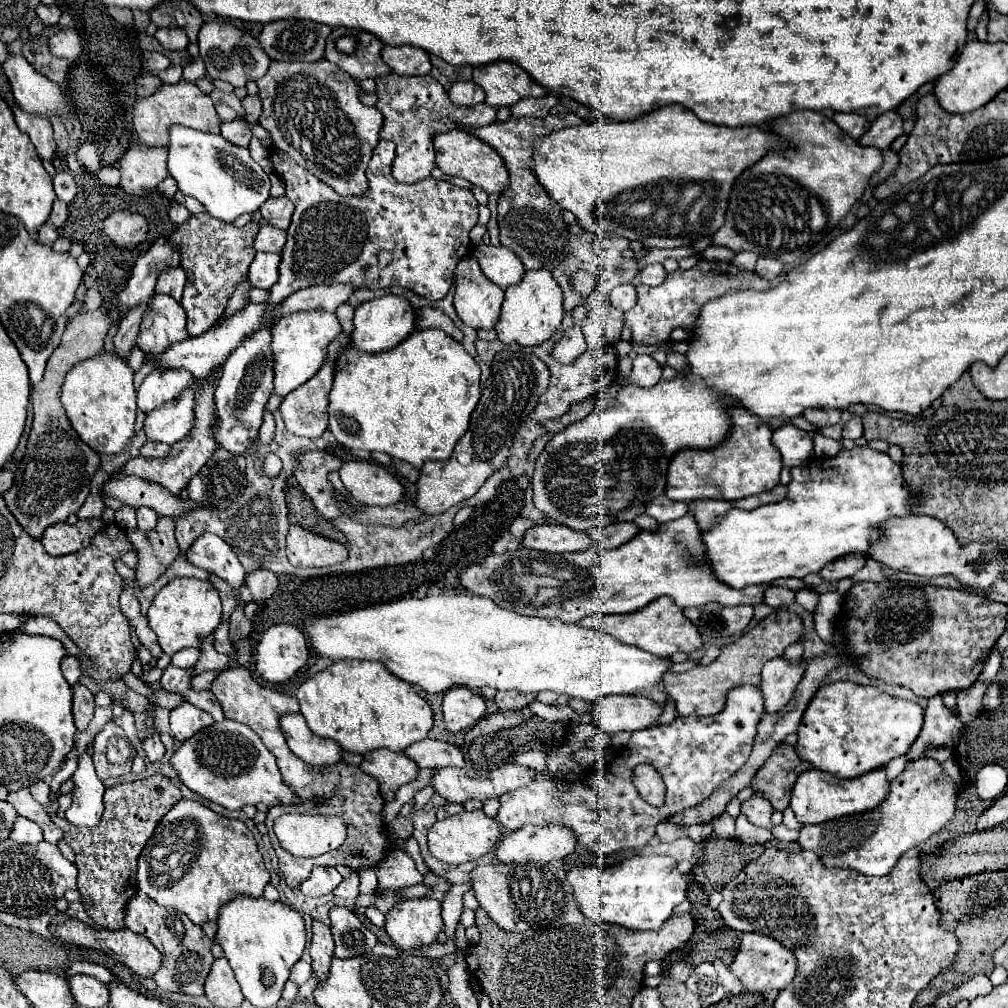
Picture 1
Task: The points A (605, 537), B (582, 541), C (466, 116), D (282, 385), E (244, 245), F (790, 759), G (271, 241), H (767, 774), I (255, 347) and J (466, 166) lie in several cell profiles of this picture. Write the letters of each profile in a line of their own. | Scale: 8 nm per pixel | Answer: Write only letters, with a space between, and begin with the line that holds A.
A
B
C
D
E
F H
G
I
J

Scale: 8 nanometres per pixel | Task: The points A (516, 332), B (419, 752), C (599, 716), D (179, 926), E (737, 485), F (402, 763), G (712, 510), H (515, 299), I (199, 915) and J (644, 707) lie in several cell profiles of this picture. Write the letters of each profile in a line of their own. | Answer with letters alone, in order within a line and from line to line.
A H
B
C J
D
E
F
G
I

